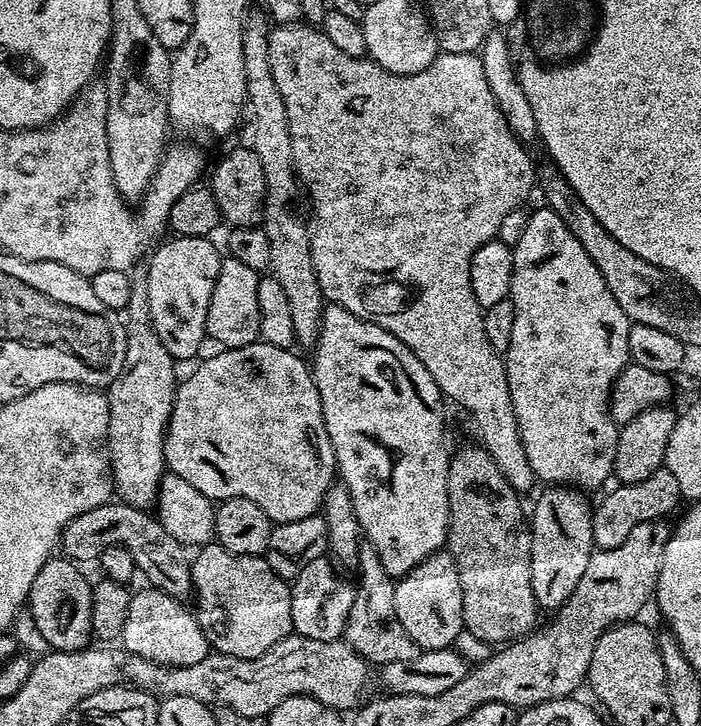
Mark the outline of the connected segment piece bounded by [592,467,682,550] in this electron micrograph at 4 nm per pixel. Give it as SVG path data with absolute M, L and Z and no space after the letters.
M668 468L654 470L650 478L642 478L642 482L620 484L613 492L608 492L592 509L592 529L594 530L594 545L599 550L614 550L614 546L622 546L626 538L630 538L635 528L642 522L662 520L671 517L671 512L682 504L678 490L678 482Z

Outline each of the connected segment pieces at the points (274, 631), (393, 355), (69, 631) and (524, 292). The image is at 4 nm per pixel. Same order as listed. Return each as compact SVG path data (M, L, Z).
M215 542L205 544L195 554L196 560L194 556L191 561L192 591L196 600L194 611L197 622L202 626L202 634L206 634L208 639L209 649L234 658L258 658L258 654L266 654L270 646L293 635L290 614L292 589L289 581L274 574L264 556L236 556Z
M328 304L324 311L320 313L320 333L310 355L312 355L312 360L310 356L312 377L318 386L326 434L330 438L332 449L336 455L338 476L343 484L348 487L354 514L364 532L364 539L378 554L386 574L390 574L394 578L404 576L410 570L414 570L414 566L418 566L435 552L441 551L448 543L447 482L450 448L444 445L445 397L442 395L440 387L432 383L430 370L426 370L426 366L422 366L422 362L418 362L416 355L405 344L398 342L398 338L394 338L394 334L390 334L354 314L350 314L350 310L346 310L341 304Z
M50 558L38 570L38 578L34 578L34 586L30 586L30 594L26 605L27 611L32 617L34 626L46 638L49 649L58 652L77 652L79 648L85 647L92 636L92 623L90 622L90 610L92 609L92 584L82 573L77 565L67 558Z
M540 206L537 212L533 211L526 222L526 231L522 238L512 245L512 257L514 258L514 274L512 275L512 295L510 297L514 306L514 330L510 333L510 346L503 353L504 369L510 382L510 398L514 402L514 414L518 418L518 430L522 434L522 446L526 446L526 458L530 458L530 466L534 470L537 481L548 486L571 486L581 490L596 488L604 484L613 475L612 463L618 446L618 434L620 428L613 422L610 411L612 399L612 387L621 370L630 363L628 354L628 330L630 321L628 315L614 302L614 294L610 294L610 286L606 286L606 278L590 262L590 254L582 250L582 242L570 234L566 222L558 218L553 208Z

